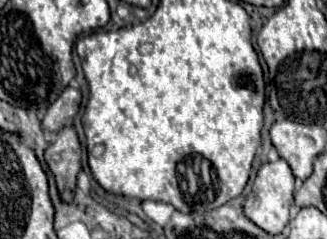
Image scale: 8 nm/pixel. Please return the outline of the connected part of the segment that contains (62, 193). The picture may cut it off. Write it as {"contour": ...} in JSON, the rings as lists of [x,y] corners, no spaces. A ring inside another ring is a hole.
{"contour":[[[63,127],[57,141],[45,149],[45,161],[55,177],[59,197],[65,203],[73,201],[77,173],[81,169],[81,145],[73,127]]]}

